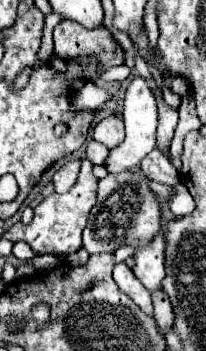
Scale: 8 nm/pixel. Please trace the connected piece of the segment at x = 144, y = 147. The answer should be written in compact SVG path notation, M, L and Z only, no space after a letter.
M135 77L125 93L125 109L123 109L123 121L125 121L125 141L109 151L109 157L105 161L107 173L121 173L131 167L137 167L141 159L155 149L155 129L157 129L157 105L153 91L149 89L147 81L143 77Z

